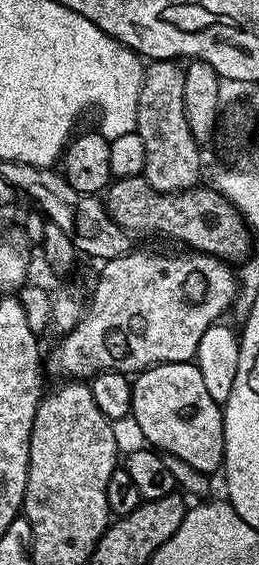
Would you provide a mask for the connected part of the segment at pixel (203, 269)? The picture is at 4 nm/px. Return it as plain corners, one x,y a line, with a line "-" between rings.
132,250
106,261
100,268
103,269
99,272
95,293
91,300
89,296
82,318
74,330
60,339
63,341
52,350
51,357
46,357
46,367
50,371
52,368
60,372
63,378
86,377
87,368
91,368
92,373
109,371
140,374
156,365
194,361
201,336
214,324
220,323
223,315
228,315
237,291
236,269
228,261
194,250
183,250
180,256
154,256
151,252

